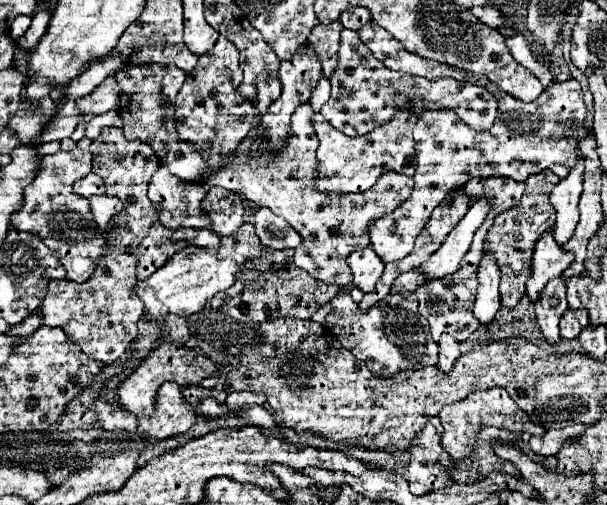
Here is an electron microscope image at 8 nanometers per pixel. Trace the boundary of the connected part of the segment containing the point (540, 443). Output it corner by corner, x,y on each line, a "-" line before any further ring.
575,424
569,428
563,428
563,430
549,430
545,436
531,436
529,446
535,454
555,456
561,446
565,446
571,438
579,438
583,434
583,430
585,430
583,424

